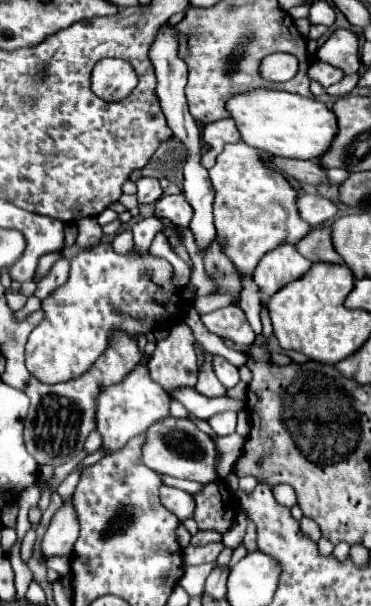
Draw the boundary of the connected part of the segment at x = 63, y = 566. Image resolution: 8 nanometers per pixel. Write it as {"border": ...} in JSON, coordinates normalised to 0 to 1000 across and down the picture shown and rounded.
{"border":[[[132,919],[127,936],[148,939],[170,952],[175,946],[186,946],[186,919]]]}

